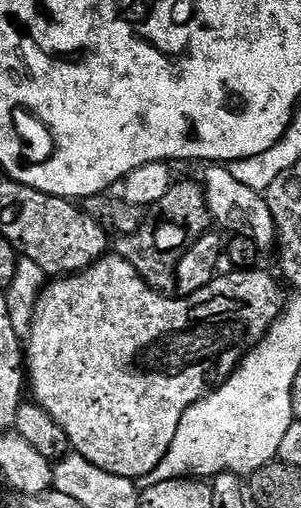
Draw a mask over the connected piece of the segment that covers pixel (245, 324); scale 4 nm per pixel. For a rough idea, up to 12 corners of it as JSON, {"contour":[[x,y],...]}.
{"contour":[[125,255],[54,278],[28,392],[71,449],[153,477],[278,321],[230,270],[185,298]]}

